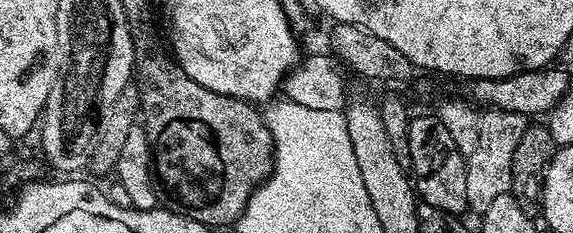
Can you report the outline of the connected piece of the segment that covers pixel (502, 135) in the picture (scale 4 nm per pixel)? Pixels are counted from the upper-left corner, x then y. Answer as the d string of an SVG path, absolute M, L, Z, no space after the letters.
M487 109L480 114L481 134L477 140L477 149L466 156L467 172L465 173L465 197L467 206L475 213L482 213L497 201L497 197L508 194L511 189L511 166L513 165L513 149L517 149L517 141L521 141L521 133L529 126L526 115L518 115L512 111Z

